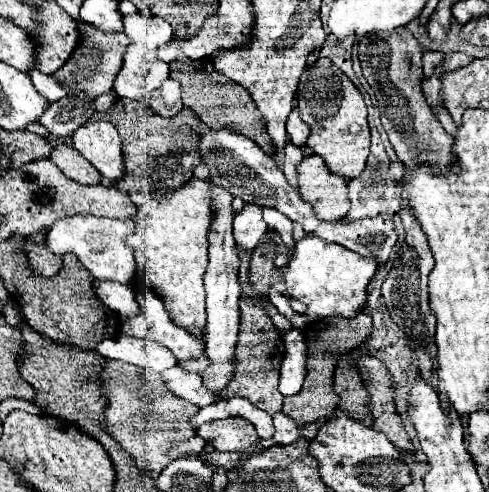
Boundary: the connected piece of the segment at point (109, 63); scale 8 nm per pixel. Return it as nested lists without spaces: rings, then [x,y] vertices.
[[[79,22],[79,28],[81,28],[81,44],[73,52],[69,62],[55,72],[55,76],[63,82],[67,92],[75,92],[75,90],[109,92],[113,88],[115,76],[123,64],[123,54],[125,54],[131,41],[123,32],[105,34],[105,32],[99,32],[95,26],[85,24],[85,22]]]

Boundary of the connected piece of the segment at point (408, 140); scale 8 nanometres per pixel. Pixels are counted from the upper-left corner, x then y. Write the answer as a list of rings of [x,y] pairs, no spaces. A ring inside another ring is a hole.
[[[407,28],[393,32],[373,32],[359,42],[359,60],[367,84],[373,88],[381,110],[381,122],[389,134],[389,142],[405,168],[413,164],[449,164],[453,160],[453,138],[433,116],[421,90],[421,56],[423,48]]]

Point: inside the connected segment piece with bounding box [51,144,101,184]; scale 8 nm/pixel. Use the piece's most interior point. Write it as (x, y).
(66, 158)

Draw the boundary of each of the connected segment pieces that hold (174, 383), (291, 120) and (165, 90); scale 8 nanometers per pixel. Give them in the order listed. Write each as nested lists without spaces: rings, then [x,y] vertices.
[[[173,366],[173,368],[165,370],[161,374],[161,378],[165,380],[165,384],[171,392],[175,392],[177,396],[193,402],[199,408],[205,408],[205,406],[215,402],[213,394],[209,390],[205,390],[205,386],[201,384],[201,376],[197,376],[197,374],[191,374],[191,372],[185,372],[179,366]]]
[[[293,108],[293,112],[291,112],[289,118],[287,118],[287,132],[289,132],[291,142],[293,142],[295,146],[305,146],[305,142],[307,142],[311,130],[309,130],[309,126],[301,120],[297,108]]]
[[[172,78],[166,80],[161,86],[161,96],[165,104],[175,104],[177,100],[181,100],[179,83]]]

